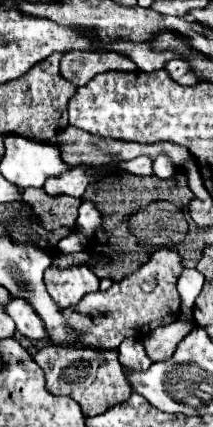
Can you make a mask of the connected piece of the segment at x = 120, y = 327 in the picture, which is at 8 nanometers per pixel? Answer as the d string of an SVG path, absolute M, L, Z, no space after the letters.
M158 249L150 257L146 265L142 265L132 275L122 281L112 283L106 291L96 291L92 295L84 295L84 299L76 307L66 307L64 319L70 327L80 331L80 339L84 345L116 349L128 337L144 337L152 329L170 325L180 315L180 297L176 291L176 279L182 273L180 255L174 249Z

